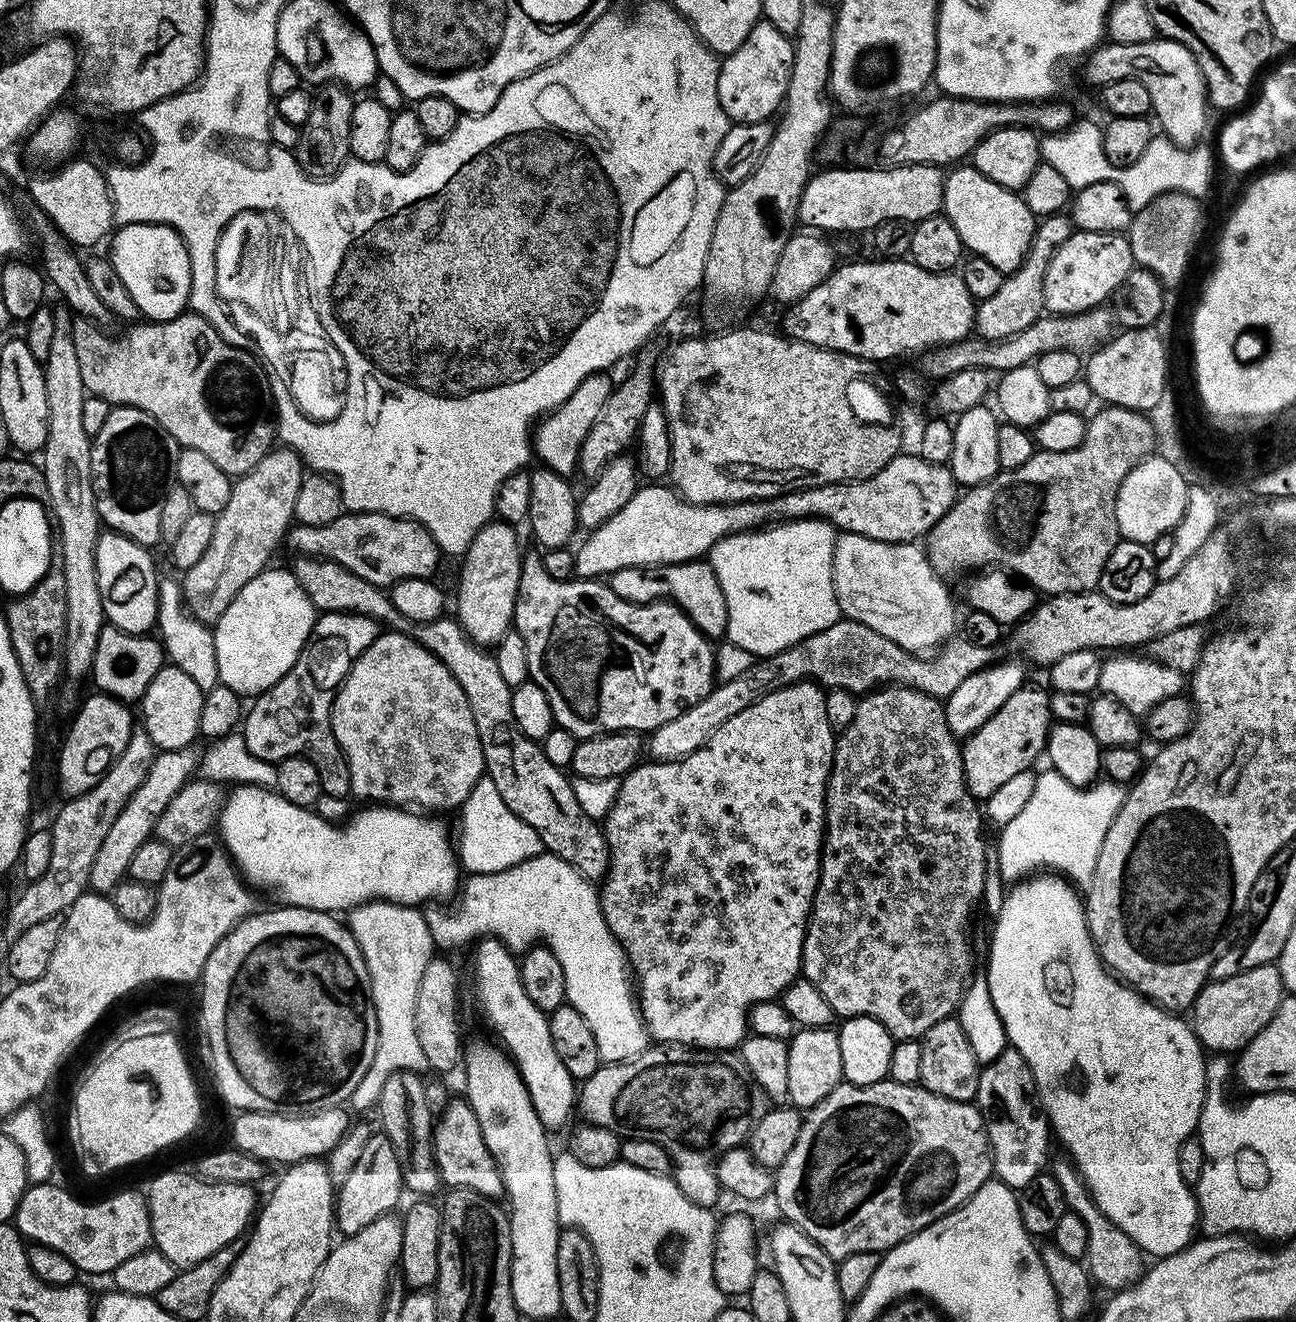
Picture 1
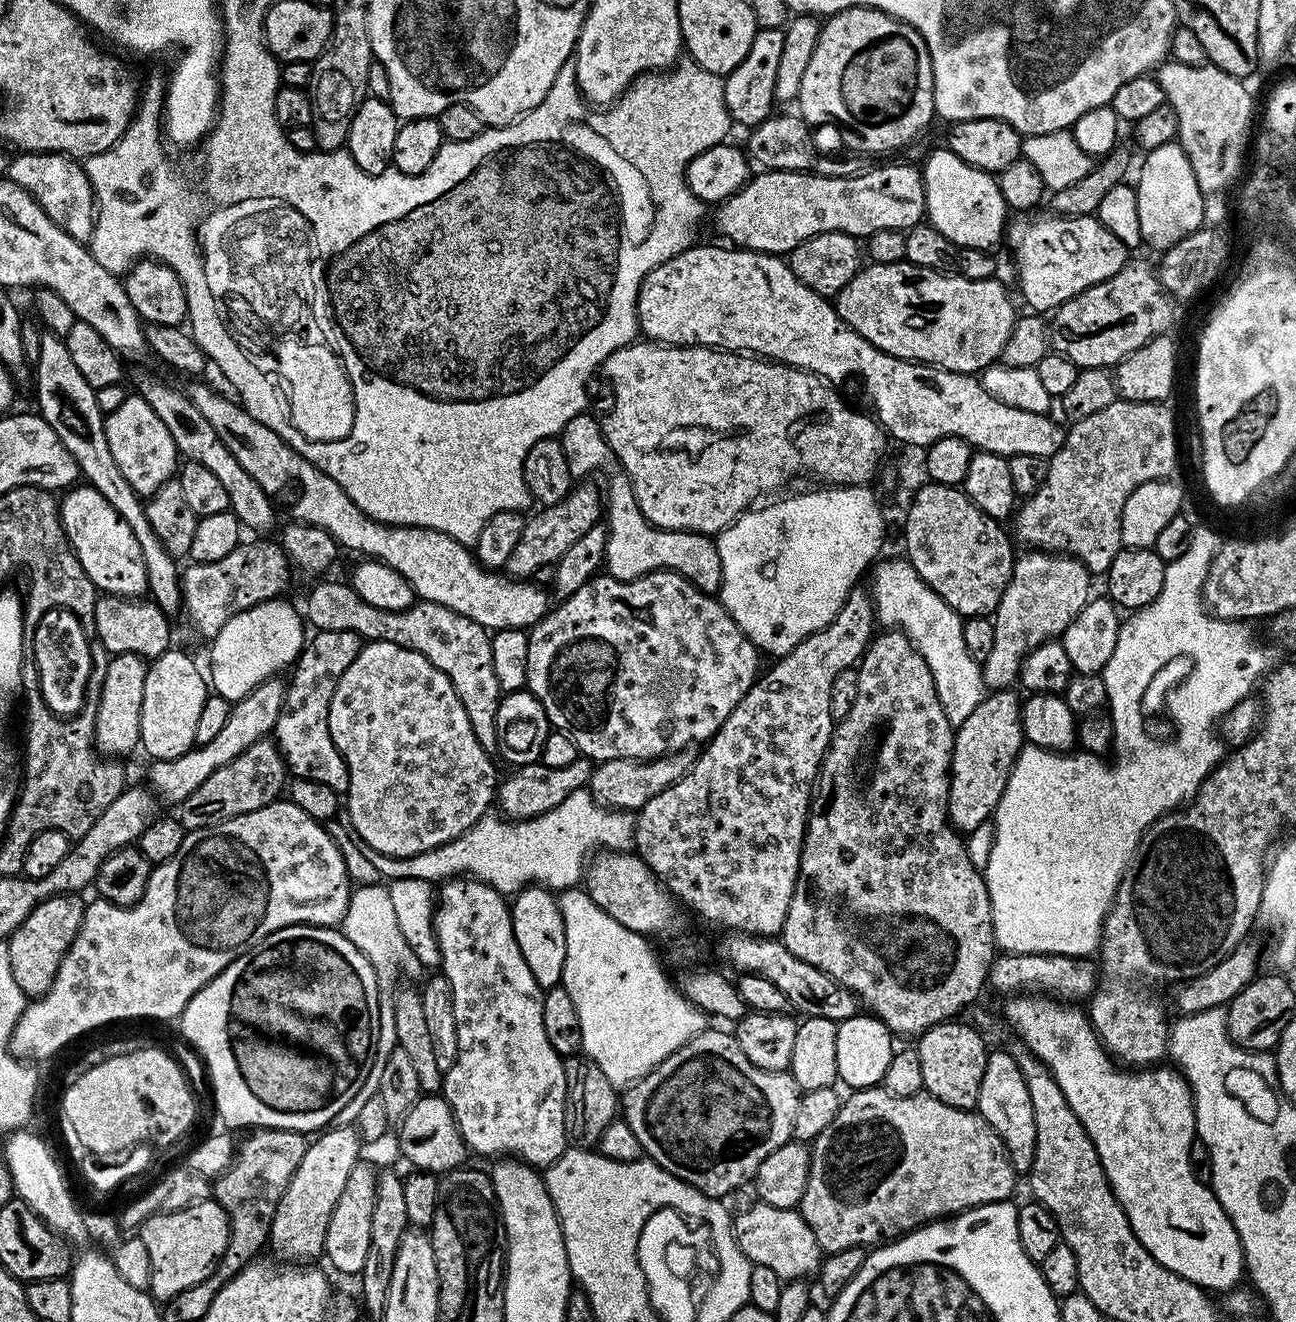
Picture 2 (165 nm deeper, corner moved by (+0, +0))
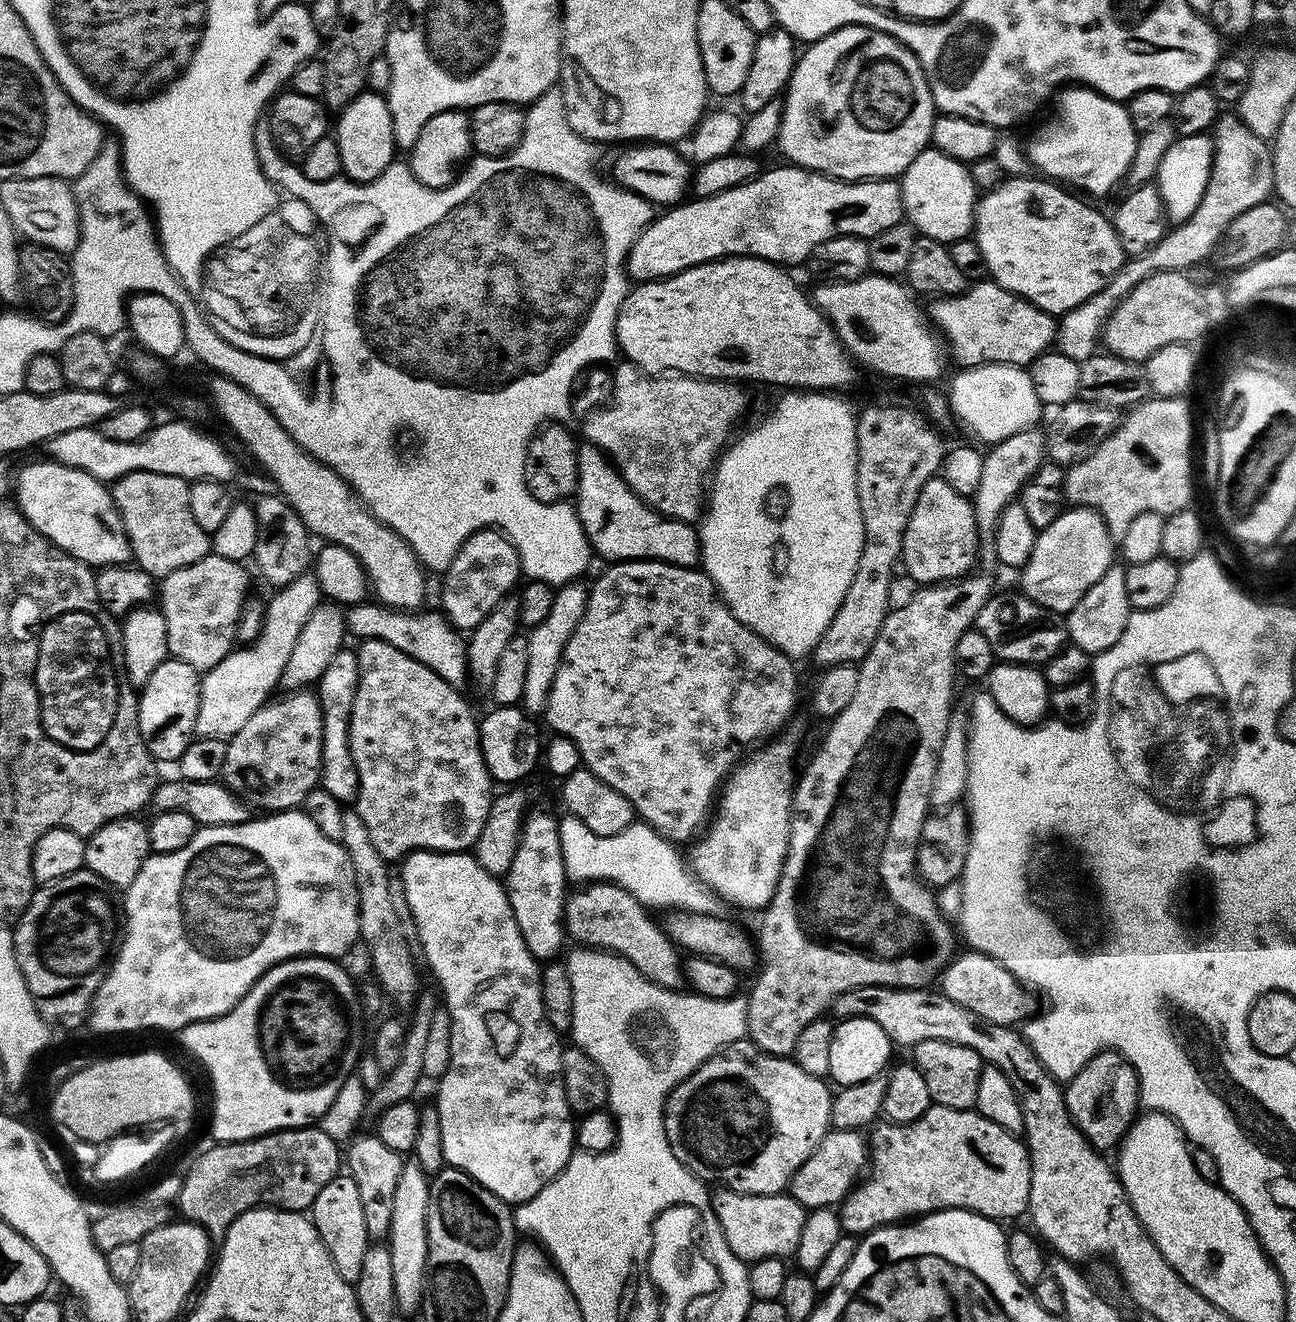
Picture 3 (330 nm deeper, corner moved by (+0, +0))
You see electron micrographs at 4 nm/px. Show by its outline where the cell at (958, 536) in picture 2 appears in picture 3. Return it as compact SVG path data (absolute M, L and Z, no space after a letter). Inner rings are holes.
M933 478L922 486L918 502L914 502L914 514L906 522L906 534L902 538L900 560L920 586L943 584L961 579L977 567L976 555L980 552L982 541L976 528L976 512L972 500L958 494L950 482Z

